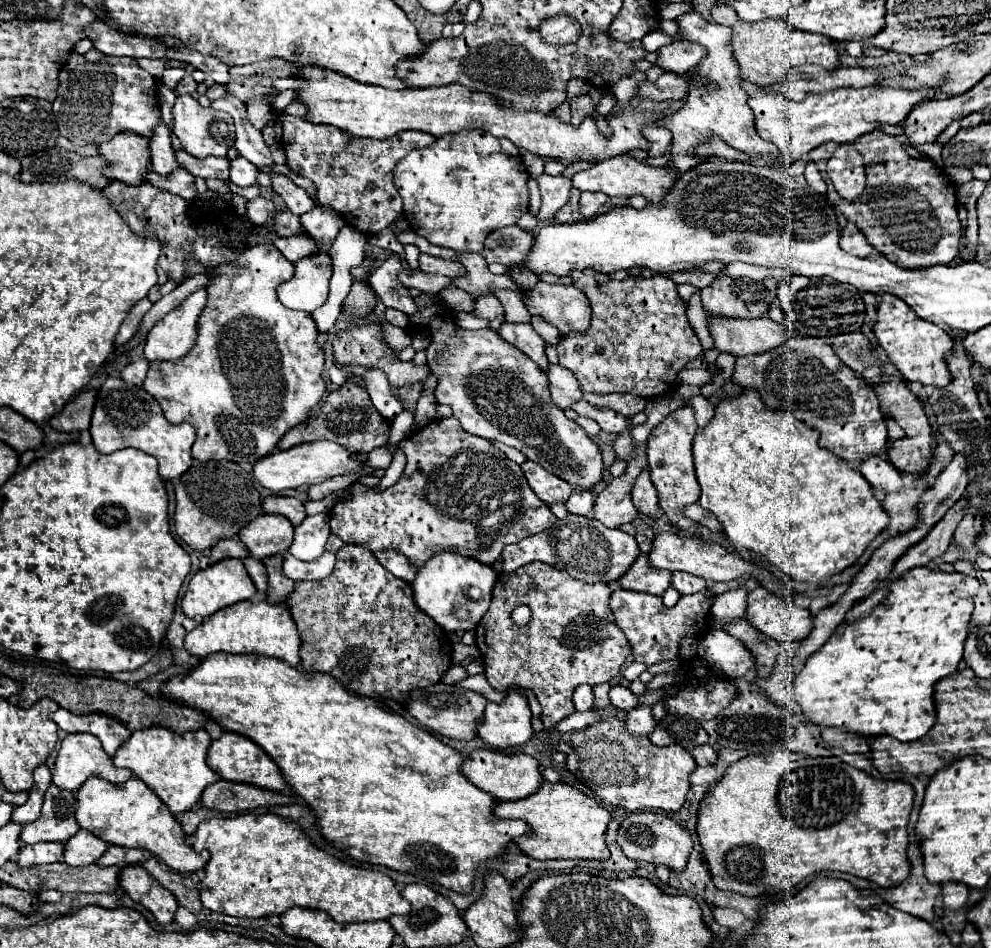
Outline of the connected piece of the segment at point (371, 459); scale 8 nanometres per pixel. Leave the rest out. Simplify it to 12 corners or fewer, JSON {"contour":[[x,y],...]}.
{"contour":[[388,444],[368,454],[366,464],[386,470],[392,462]]}

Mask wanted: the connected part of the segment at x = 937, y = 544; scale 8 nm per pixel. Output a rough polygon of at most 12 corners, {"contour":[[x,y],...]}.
{"contour":[[956,502],[946,516],[894,564],[894,578],[942,556],[968,508]]}

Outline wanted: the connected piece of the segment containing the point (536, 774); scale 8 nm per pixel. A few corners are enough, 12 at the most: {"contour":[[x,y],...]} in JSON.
{"contour":[[474,750],[462,774],[496,800],[528,798],[542,784],[522,752]]}

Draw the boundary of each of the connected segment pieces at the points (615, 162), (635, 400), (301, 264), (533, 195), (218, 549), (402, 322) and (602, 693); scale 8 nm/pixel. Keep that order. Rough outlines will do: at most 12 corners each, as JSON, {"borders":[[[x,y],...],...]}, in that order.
{"borders":[[[628,154],[574,174],[578,190],[658,204],[678,172]],[[590,394],[594,406],[606,406],[624,416],[644,410],[644,398],[634,394]],[[302,258],[278,286],[278,300],[314,312],[328,296],[332,262]],[[530,178],[530,212],[540,210],[540,192],[534,178]],[[220,540],[210,550],[210,564],[224,558],[248,558],[248,548],[238,540]],[[386,310],[386,320],[392,326],[410,326],[410,318],[400,310]],[[610,684],[594,686],[594,708],[610,706]]]}

